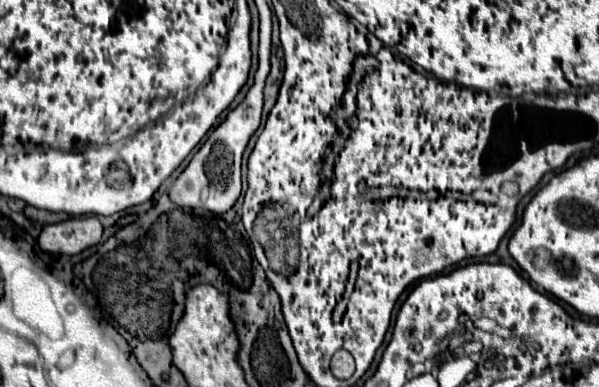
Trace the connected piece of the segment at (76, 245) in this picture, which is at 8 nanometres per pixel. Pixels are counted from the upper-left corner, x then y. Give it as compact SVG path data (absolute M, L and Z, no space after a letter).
M97 215L73 217L61 223L45 225L39 235L39 247L45 253L77 255L91 245L97 245L103 235L103 225Z

